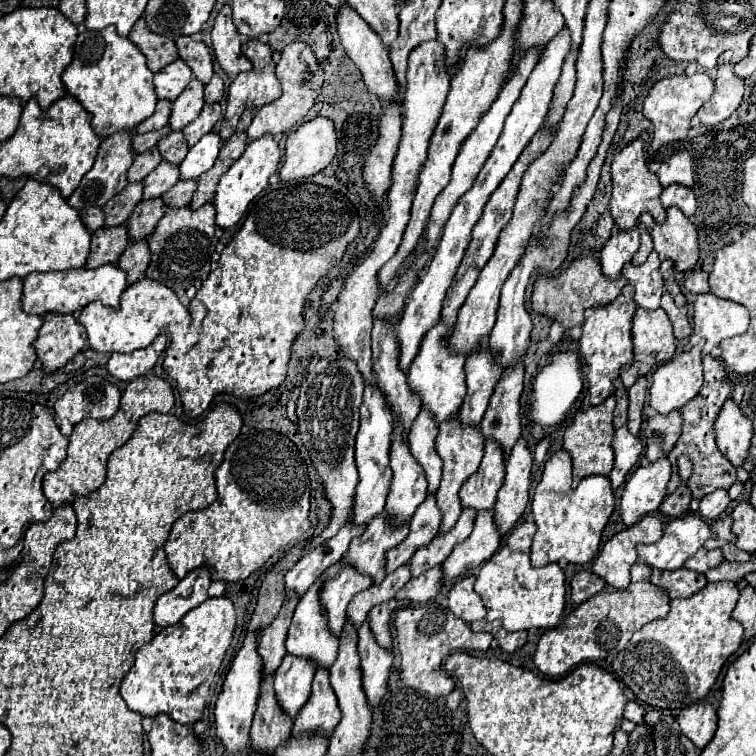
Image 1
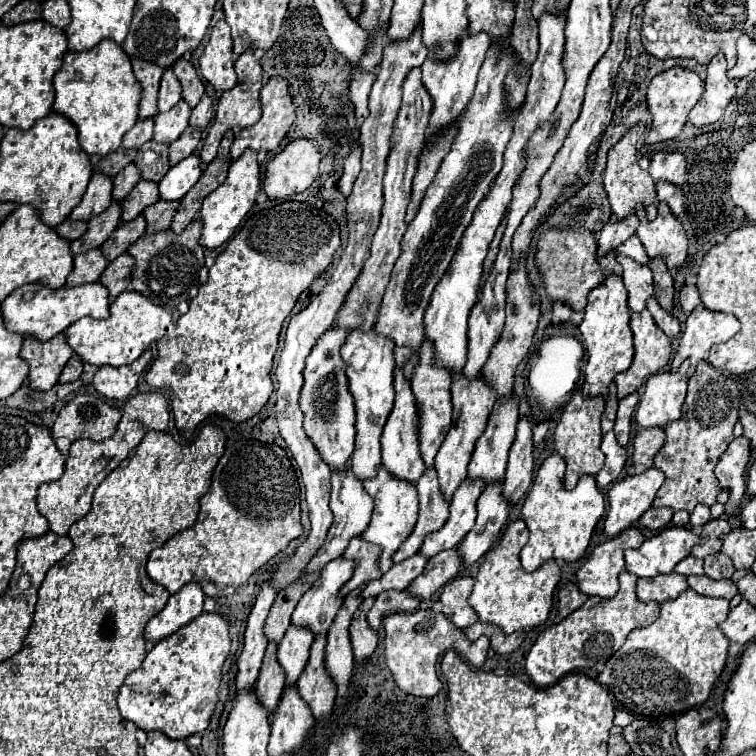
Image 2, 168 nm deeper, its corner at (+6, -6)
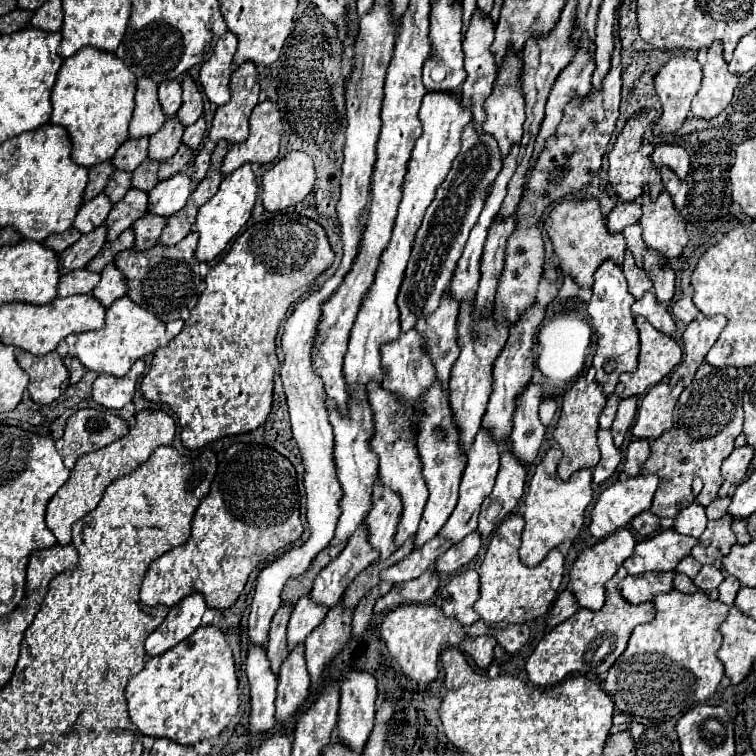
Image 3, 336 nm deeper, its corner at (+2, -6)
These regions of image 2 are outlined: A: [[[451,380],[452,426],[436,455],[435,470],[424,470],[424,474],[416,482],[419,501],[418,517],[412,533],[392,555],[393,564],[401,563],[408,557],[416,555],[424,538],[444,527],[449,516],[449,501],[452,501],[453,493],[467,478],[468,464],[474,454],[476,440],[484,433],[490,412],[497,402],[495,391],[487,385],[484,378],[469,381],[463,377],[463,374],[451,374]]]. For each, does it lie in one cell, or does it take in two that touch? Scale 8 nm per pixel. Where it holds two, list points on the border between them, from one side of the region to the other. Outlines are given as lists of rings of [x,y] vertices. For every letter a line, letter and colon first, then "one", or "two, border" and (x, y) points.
A: two, border (436, 470), (439, 491), (448, 502)

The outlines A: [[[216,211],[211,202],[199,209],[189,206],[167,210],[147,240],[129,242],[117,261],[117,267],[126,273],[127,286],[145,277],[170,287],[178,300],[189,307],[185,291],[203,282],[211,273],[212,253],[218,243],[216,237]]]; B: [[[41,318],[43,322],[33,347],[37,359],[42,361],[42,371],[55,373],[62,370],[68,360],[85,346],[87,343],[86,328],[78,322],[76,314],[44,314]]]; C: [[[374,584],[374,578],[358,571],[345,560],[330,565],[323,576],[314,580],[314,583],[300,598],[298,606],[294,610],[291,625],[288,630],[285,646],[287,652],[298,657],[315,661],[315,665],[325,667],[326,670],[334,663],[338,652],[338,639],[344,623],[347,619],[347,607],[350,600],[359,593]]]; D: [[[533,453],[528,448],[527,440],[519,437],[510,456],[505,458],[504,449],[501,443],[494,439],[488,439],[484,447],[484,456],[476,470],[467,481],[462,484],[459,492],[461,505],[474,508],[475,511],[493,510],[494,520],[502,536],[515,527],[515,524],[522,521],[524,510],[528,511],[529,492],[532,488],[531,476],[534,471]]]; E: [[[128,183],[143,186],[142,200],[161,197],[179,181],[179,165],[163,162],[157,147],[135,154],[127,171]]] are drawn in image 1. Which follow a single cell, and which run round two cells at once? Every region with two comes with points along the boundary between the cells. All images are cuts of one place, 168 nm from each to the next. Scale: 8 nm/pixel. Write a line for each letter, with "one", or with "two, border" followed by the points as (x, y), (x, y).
A: two, border (147, 240), (150, 258), (144, 276)
B: one
C: two, border (323, 576), (322, 584), (318, 591), (318, 598), (326, 613), (326, 624), (337, 636)
D: two, border (506, 458), (504, 461), (505, 474), (503, 482), (496, 493), (493, 509)
E: two, border (162, 162), (151, 171), (143, 181)

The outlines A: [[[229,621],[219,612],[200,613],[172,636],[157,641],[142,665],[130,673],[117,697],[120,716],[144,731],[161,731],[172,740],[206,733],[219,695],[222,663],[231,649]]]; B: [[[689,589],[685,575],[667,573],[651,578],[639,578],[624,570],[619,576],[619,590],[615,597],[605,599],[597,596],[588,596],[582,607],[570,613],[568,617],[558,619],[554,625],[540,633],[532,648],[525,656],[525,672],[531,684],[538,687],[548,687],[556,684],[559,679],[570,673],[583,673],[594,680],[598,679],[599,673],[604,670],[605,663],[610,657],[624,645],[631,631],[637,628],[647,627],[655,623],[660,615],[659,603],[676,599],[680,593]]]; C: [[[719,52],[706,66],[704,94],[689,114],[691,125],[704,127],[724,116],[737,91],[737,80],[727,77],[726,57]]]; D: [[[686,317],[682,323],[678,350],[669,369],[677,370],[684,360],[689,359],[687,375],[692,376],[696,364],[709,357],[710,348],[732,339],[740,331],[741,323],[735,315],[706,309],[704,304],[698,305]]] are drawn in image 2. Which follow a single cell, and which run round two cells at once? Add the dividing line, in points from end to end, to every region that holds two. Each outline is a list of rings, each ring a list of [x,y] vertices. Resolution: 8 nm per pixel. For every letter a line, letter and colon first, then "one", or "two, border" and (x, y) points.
A: one
B: two, border (639, 578), (636, 581), (635, 594), (643, 601), (652, 600), (658, 604)
C: one
D: one

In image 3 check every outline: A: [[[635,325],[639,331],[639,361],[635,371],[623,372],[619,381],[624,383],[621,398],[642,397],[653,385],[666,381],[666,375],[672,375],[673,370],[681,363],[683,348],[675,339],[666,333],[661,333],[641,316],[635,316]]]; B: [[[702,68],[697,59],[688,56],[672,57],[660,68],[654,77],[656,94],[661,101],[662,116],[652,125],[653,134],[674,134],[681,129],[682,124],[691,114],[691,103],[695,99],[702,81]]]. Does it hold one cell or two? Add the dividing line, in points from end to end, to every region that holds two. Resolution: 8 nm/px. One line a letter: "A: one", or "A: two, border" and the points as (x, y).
A: one
B: one

